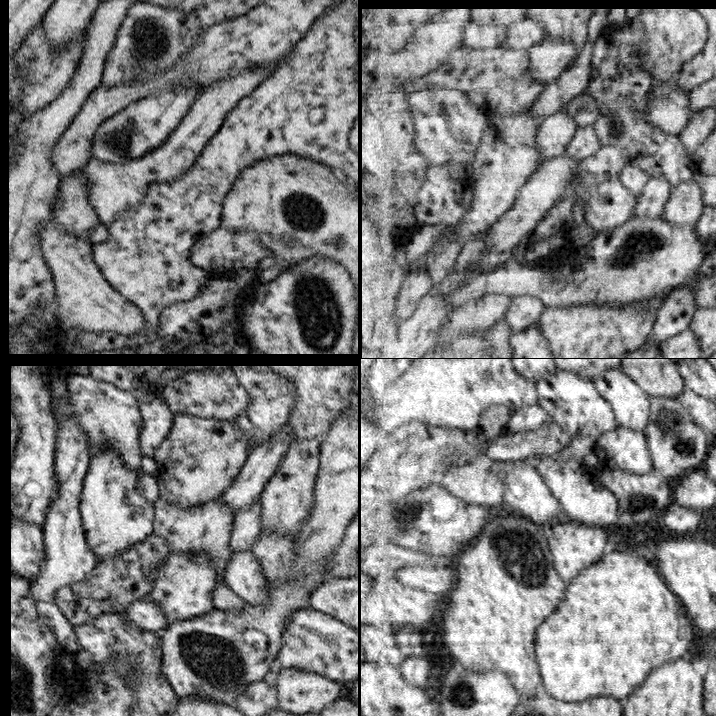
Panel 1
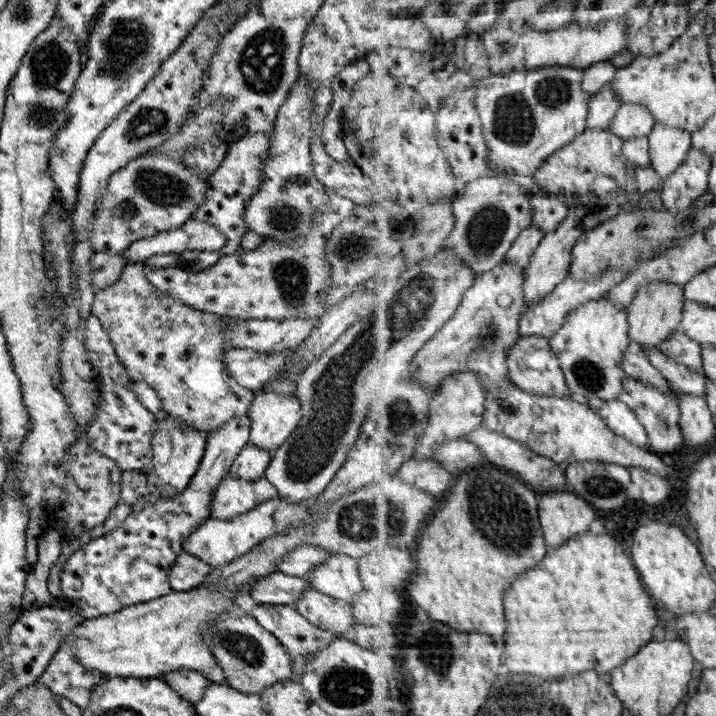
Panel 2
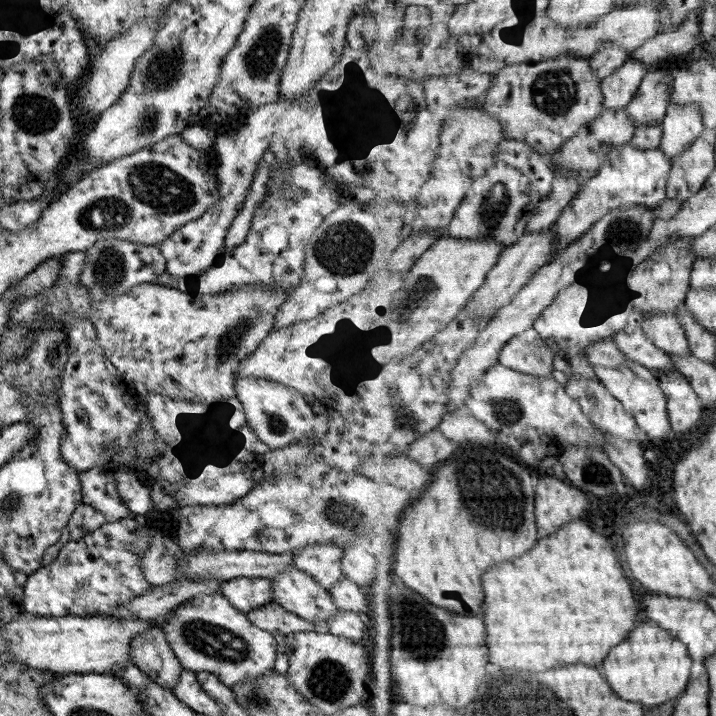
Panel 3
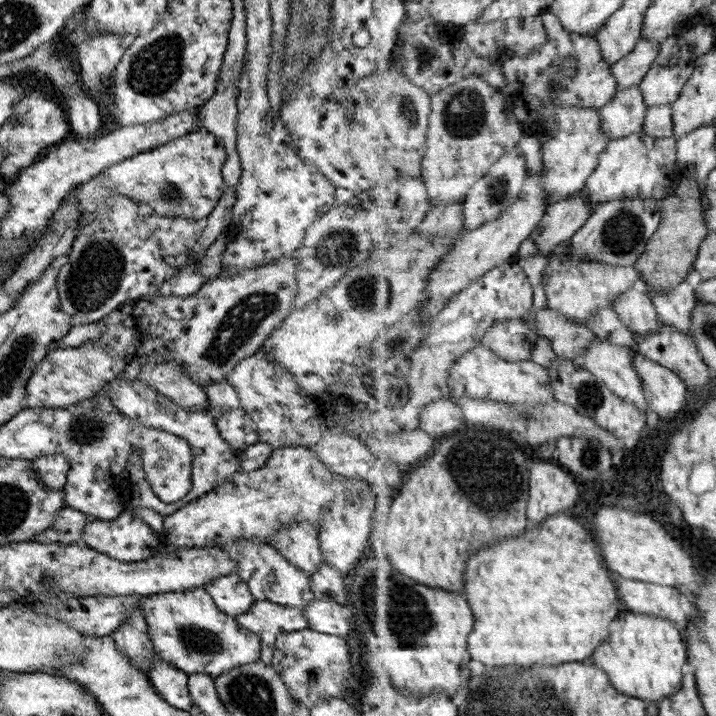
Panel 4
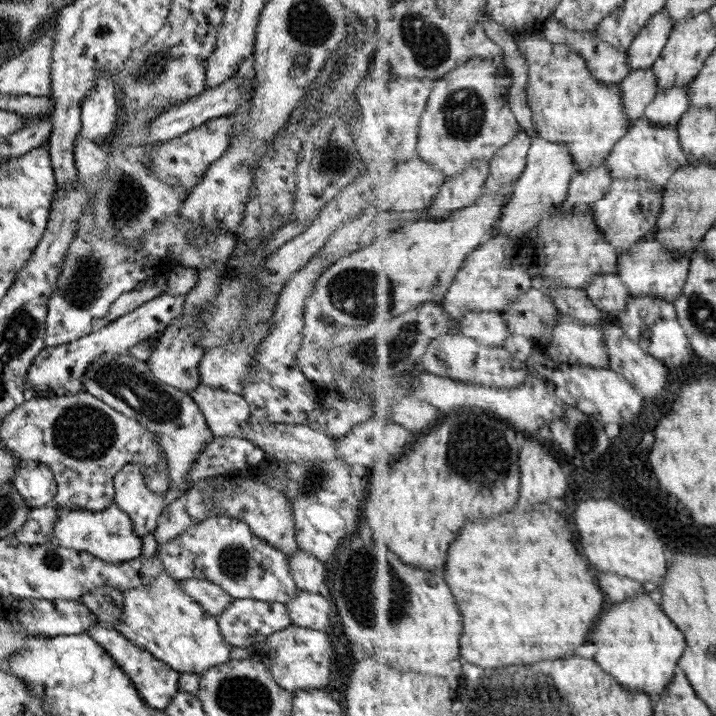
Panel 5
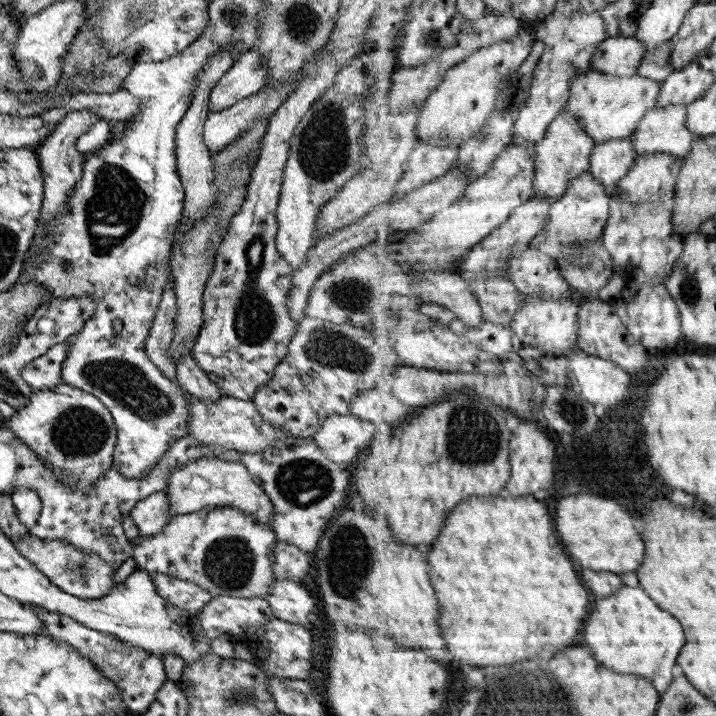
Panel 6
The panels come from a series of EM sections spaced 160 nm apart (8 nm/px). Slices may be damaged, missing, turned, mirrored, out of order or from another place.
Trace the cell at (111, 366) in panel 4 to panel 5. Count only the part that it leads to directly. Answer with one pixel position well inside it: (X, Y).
(57, 371)

